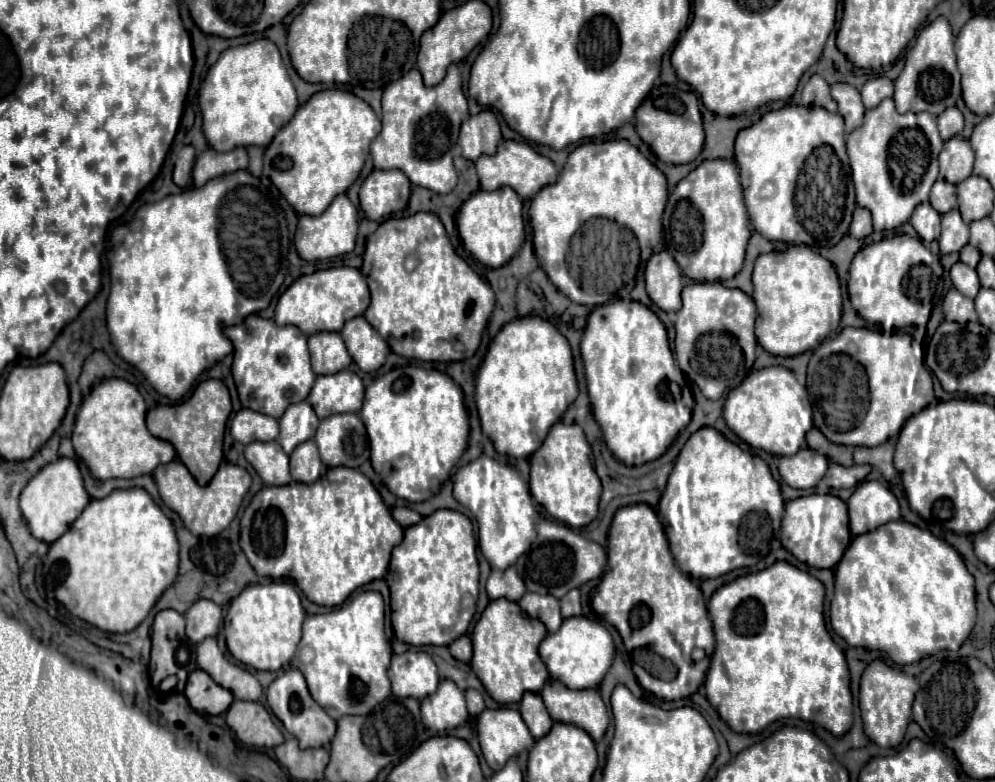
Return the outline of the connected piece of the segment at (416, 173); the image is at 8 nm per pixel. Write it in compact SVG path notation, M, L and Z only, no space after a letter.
M452 64L448 68L448 74L444 78L444 82L426 88L422 84L422 76L420 72L414 68L410 70L404 78L388 84L384 88L384 96L382 96L382 132L376 136L376 140L370 146L370 154L374 158L374 168L380 170L390 170L390 168L398 168L402 170L408 180L414 186L424 186L436 194L448 194L454 190L458 174L456 168L452 164L452 148L454 148L454 134L458 140L458 130L462 120L468 118L468 102L466 96L462 92L462 78L458 72L458 66Z

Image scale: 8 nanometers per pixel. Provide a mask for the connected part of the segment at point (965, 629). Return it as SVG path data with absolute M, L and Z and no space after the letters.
M896 520L896 522L886 522L884 526L868 532L868 534L860 534L856 536L848 550L844 552L844 558L836 564L834 568L834 576L836 576L836 584L834 584L834 598L830 604L830 624L834 628L834 632L844 638L850 646L860 646L860 648L868 648L868 650L882 650L886 652L892 662L896 664L914 664L926 656L932 656L940 650L958 650L970 636L974 622L976 622L976 606L974 606L974 576L966 570L962 556L954 550L954 546L950 546L946 540L936 538L930 530L922 530L906 520Z

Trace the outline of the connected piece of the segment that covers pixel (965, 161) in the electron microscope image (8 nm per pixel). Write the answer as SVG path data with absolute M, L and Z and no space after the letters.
M954 136L948 142L944 142L944 150L940 152L938 162L940 162L940 176L952 184L958 184L972 174L974 150L966 138Z

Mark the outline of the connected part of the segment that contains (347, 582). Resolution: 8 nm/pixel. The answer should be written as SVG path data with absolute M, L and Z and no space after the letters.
M336 466L336 468L328 468L328 472L324 476L320 476L316 482L312 484L302 484L302 482L290 482L286 486L266 486L262 488L248 504L248 508L244 510L242 518L240 518L240 548L244 550L250 566L256 570L258 576L268 576L268 578L284 578L294 582L310 602L320 604L320 606L338 606L342 604L358 586L364 586L372 580L384 578L388 572L388 562L390 562L390 552L396 544L402 542L404 530L400 524L394 522L390 508L384 504L382 496L378 494L378 490L372 486L372 482L360 472L360 470L348 470L346 466Z

